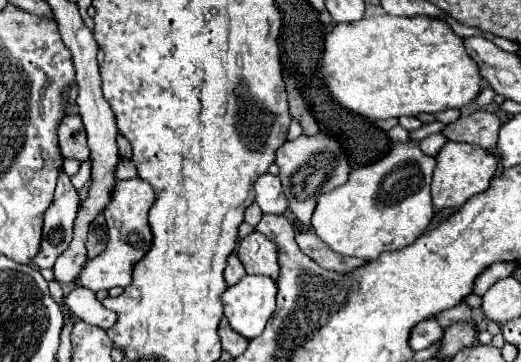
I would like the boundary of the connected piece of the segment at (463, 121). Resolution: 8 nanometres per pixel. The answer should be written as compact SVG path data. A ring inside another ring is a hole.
M476 110L470 116L458 118L456 122L448 124L444 130L444 136L448 140L460 140L468 144L476 144L488 152L496 148L496 138L502 122L496 114L486 112L486 110Z

